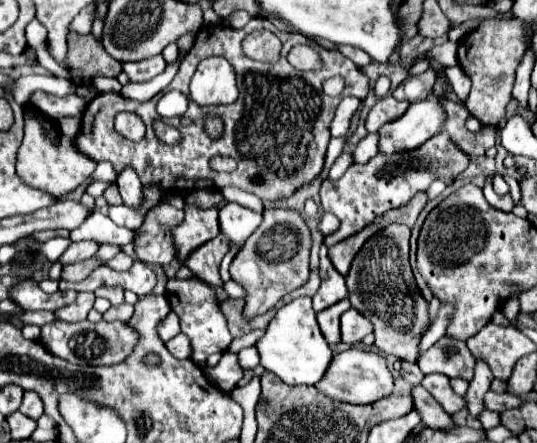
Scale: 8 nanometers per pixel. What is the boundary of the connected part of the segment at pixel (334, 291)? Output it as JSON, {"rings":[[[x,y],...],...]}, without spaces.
{"rings":[[[324,244],[320,248],[320,279],[322,279],[322,285],[320,285],[318,293],[314,295],[316,313],[348,297],[344,277],[338,275],[338,271],[332,267],[332,263],[328,259],[328,247]]]}

